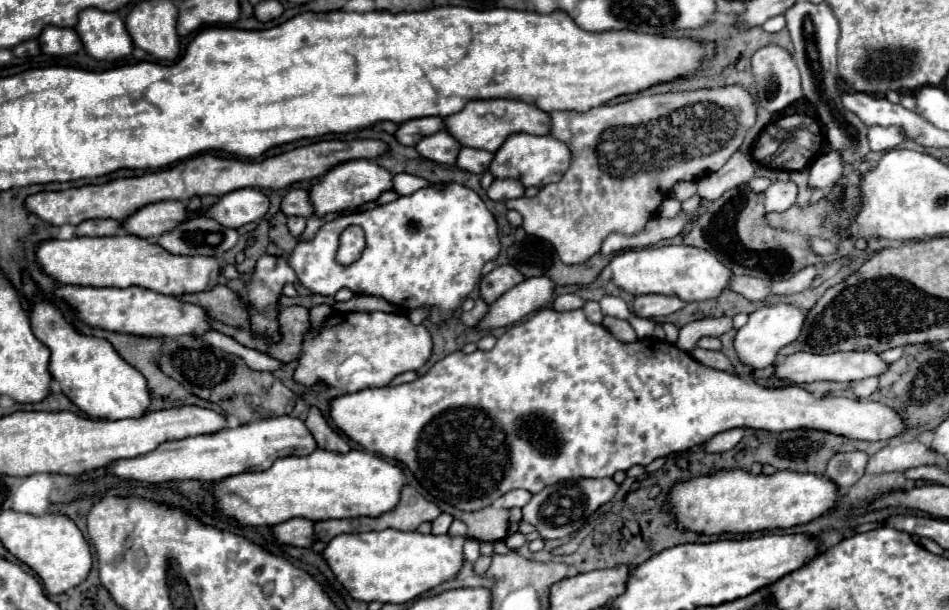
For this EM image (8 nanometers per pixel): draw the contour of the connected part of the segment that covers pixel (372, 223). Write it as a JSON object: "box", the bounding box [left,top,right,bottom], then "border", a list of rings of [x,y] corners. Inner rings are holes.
{"box":[284,184,500,320],"border":[[[446,184],[444,190],[436,188],[420,188],[410,196],[402,196],[390,204],[376,206],[372,210],[354,212],[348,216],[338,216],[316,232],[314,238],[300,238],[292,254],[284,254],[290,268],[296,272],[302,286],[316,294],[334,296],[340,288],[350,288],[354,294],[368,294],[368,296],[382,296],[384,300],[400,306],[400,308],[416,308],[416,306],[430,306],[430,320],[444,320],[448,318],[462,300],[472,292],[472,288],[480,280],[482,266],[488,260],[494,260],[500,252],[498,242],[498,228],[494,216],[488,212],[484,202],[478,194],[460,184]],[[350,224],[358,224],[364,228],[366,234],[366,248],[362,258],[352,266],[340,266],[334,262],[334,254],[338,248],[338,238],[342,230]]]}

